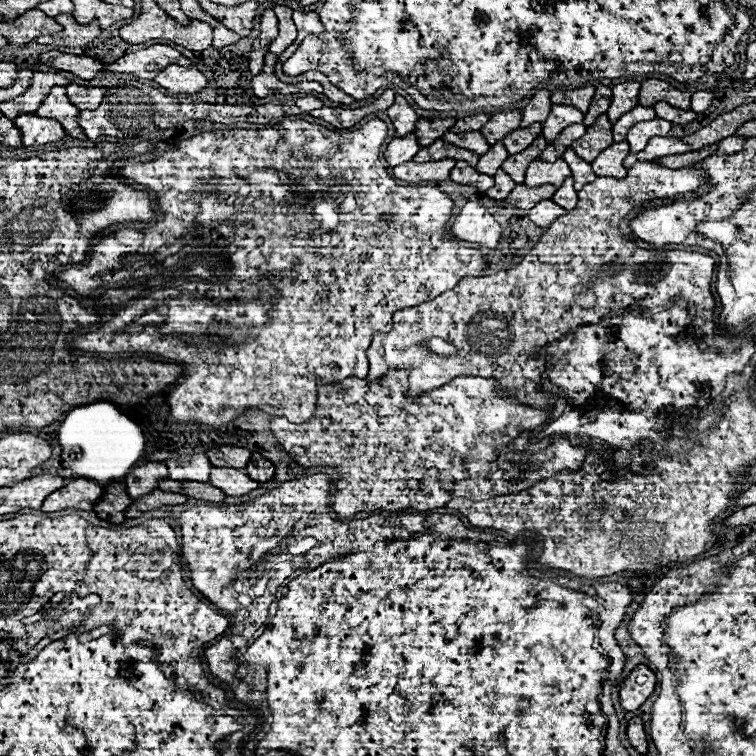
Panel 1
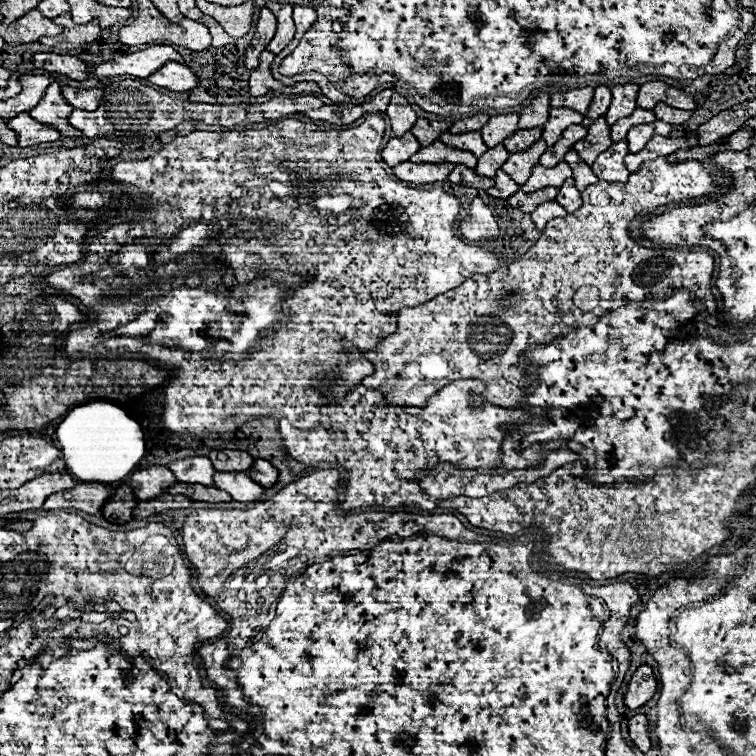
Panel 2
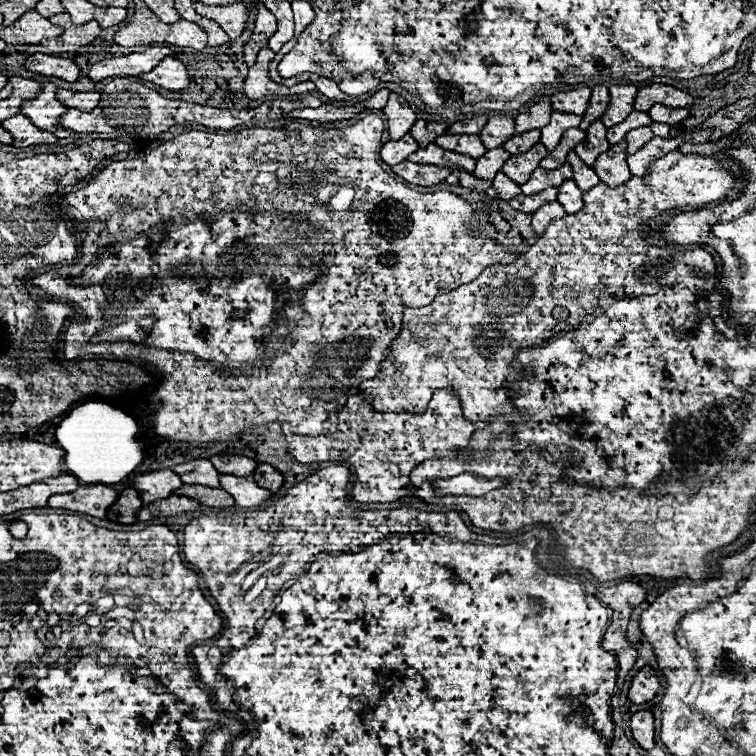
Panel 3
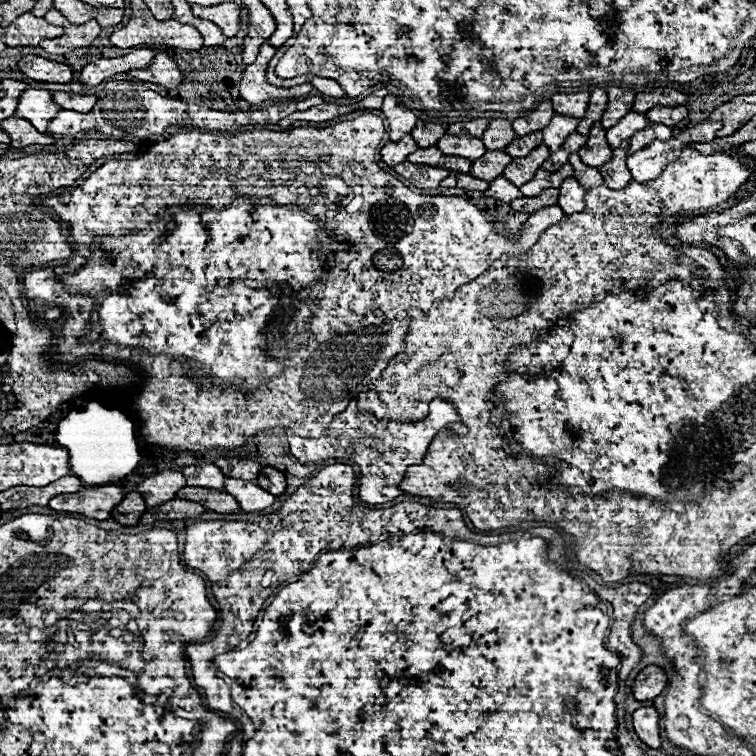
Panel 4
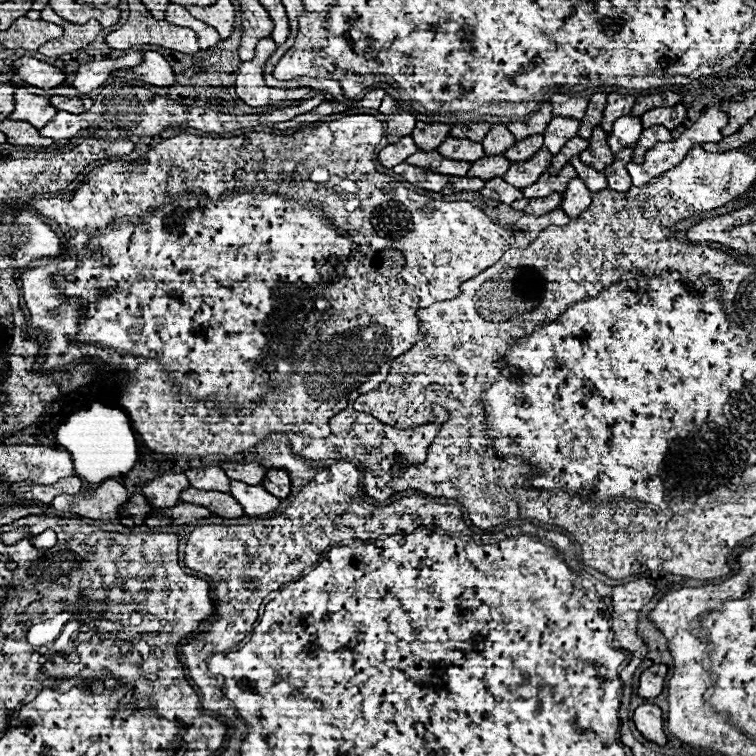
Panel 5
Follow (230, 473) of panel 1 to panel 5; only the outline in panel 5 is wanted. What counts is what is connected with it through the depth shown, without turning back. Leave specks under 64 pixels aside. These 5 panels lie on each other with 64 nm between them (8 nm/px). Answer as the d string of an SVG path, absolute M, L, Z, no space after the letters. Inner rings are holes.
M230 480L230 494L242 504L248 516L274 512L280 504L280 500L272 496L270 492L266 492L262 486L252 486L252 484L238 482L238 480Z

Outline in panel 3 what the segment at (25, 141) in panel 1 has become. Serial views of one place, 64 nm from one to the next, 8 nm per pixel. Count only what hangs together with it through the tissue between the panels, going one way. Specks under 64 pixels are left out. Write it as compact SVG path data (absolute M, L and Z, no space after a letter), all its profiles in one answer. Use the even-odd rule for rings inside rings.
M22 114L4 120L2 126L14 134L16 148L26 148L26 146L34 146L34 144L54 144L58 140L52 132L42 132L40 128L36 128L30 122L30 118L26 118Z

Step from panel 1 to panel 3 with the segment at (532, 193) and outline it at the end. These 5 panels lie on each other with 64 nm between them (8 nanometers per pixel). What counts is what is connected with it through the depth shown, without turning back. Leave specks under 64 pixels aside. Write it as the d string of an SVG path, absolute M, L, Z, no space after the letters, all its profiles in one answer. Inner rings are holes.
M548 188L544 192L538 192L538 194L532 194L532 196L526 196L526 194L518 194L516 198L510 200L510 206L514 210L520 210L520 212L534 212L538 206L546 204L546 202L554 202L558 196L558 188Z

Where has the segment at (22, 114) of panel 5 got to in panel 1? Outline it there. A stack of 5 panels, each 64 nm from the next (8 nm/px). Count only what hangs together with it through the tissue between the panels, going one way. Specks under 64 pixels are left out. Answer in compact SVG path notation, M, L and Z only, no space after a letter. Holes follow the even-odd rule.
M54 86L52 92L42 102L42 106L38 108L36 116L54 118L66 128L68 136L74 136L78 140L86 140L86 134L82 132L82 128L78 128L78 112L80 110L68 100L66 88L64 86Z

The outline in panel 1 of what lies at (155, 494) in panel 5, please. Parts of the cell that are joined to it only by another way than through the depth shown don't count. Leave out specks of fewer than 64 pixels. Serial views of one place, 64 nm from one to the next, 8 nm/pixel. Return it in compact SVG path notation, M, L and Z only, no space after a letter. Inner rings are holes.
M148 462L144 466L130 468L124 482L126 482L128 494L132 498L138 498L138 496L146 496L148 492L156 490L156 482L162 478L168 478L168 468L160 462Z

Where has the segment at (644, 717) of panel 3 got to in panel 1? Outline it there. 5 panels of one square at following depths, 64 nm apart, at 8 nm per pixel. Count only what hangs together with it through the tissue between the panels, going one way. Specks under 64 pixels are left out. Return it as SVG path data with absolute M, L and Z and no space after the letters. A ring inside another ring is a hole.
M638 716L628 722L626 736L628 736L628 742L632 744L632 748L636 752L640 752L640 754L648 752L648 738L646 738L646 732L644 732L644 724L642 724L642 720Z

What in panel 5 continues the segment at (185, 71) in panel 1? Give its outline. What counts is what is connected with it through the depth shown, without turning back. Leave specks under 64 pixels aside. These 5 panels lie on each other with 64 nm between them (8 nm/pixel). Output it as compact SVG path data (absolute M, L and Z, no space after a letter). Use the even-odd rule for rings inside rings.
M146 52L140 66L118 70L112 74L112 80L116 82L146 82L152 86L172 86L176 82L176 74L168 60L158 52Z

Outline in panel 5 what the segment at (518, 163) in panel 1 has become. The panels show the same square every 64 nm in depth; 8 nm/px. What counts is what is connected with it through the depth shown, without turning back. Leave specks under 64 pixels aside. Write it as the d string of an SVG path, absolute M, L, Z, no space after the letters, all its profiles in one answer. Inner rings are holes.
M542 148L542 152L536 152L530 160L526 160L522 164L512 164L502 178L508 184L514 184L516 188L524 188L528 184L534 184L534 180L538 180L538 176L542 172L546 172L550 160L552 160L550 152L546 152L546 148Z

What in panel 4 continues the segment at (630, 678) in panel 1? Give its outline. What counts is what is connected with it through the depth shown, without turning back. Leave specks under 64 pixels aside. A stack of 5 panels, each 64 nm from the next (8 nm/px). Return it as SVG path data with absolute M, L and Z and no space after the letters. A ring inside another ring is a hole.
M646 666L634 680L632 694L636 700L652 700L666 686L666 674L658 666Z

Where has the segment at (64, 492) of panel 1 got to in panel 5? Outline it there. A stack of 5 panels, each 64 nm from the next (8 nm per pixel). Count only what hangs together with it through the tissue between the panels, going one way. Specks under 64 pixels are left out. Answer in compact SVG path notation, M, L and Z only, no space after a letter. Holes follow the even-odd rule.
M116 480L102 482L96 490L80 494L60 494L52 500L52 506L60 512L74 512L92 520L114 520L118 508L128 500L128 492Z

